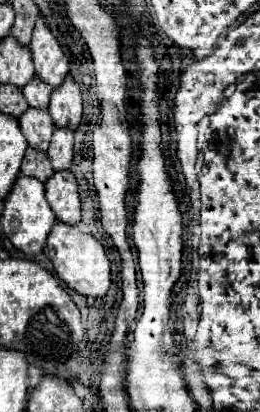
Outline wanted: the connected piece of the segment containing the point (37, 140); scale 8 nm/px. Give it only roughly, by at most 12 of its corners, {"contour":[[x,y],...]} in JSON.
{"contour":[[30,108],[18,124],[30,148],[48,150],[54,124],[48,110]]}

